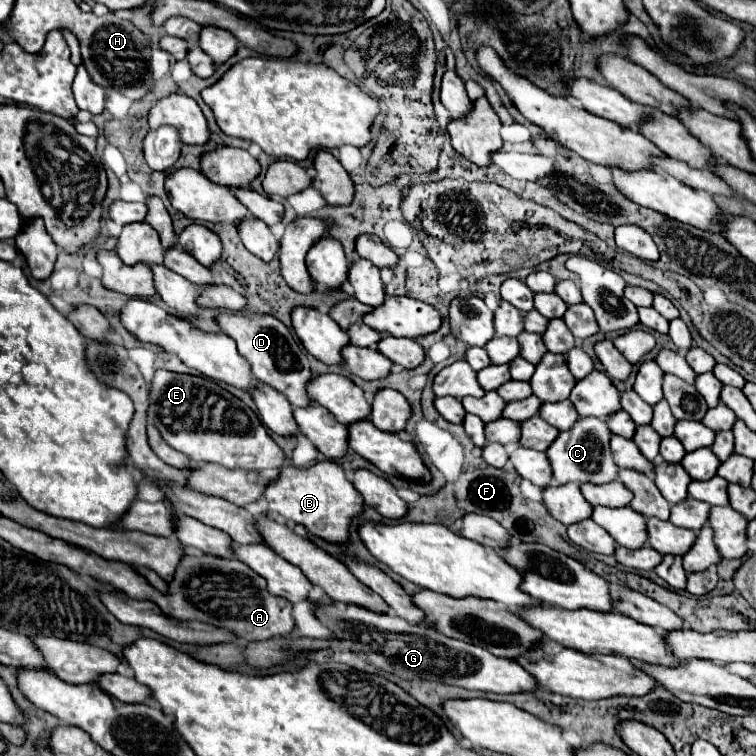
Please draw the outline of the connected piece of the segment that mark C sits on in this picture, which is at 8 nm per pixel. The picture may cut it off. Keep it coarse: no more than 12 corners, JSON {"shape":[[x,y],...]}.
{"shape":[[582,417],[546,451],[556,485],[618,479],[606,421]]}

